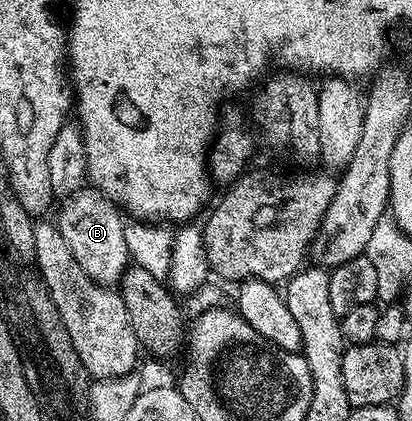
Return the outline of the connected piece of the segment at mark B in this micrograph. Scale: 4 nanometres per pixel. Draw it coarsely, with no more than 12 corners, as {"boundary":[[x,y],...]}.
{"boundary":[[89,185],[55,222],[83,273],[120,284],[131,260],[118,204]]}

